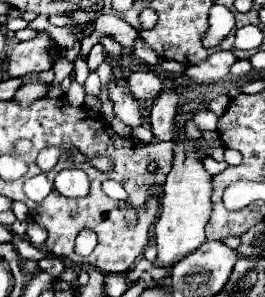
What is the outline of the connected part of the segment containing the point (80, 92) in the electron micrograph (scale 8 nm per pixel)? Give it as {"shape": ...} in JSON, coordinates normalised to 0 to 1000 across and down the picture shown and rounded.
{"shape":[[[275,273],[245,316],[245,330],[264,343],[268,357],[309,357],[321,330],[313,290],[287,273]]]}

